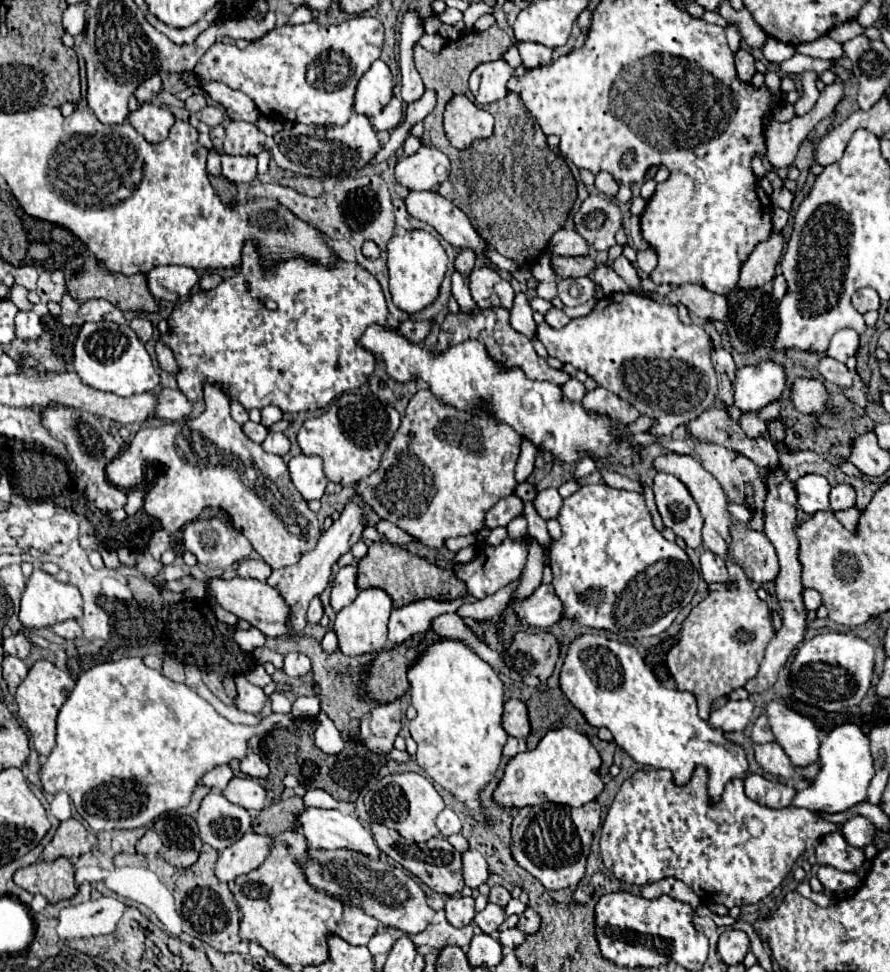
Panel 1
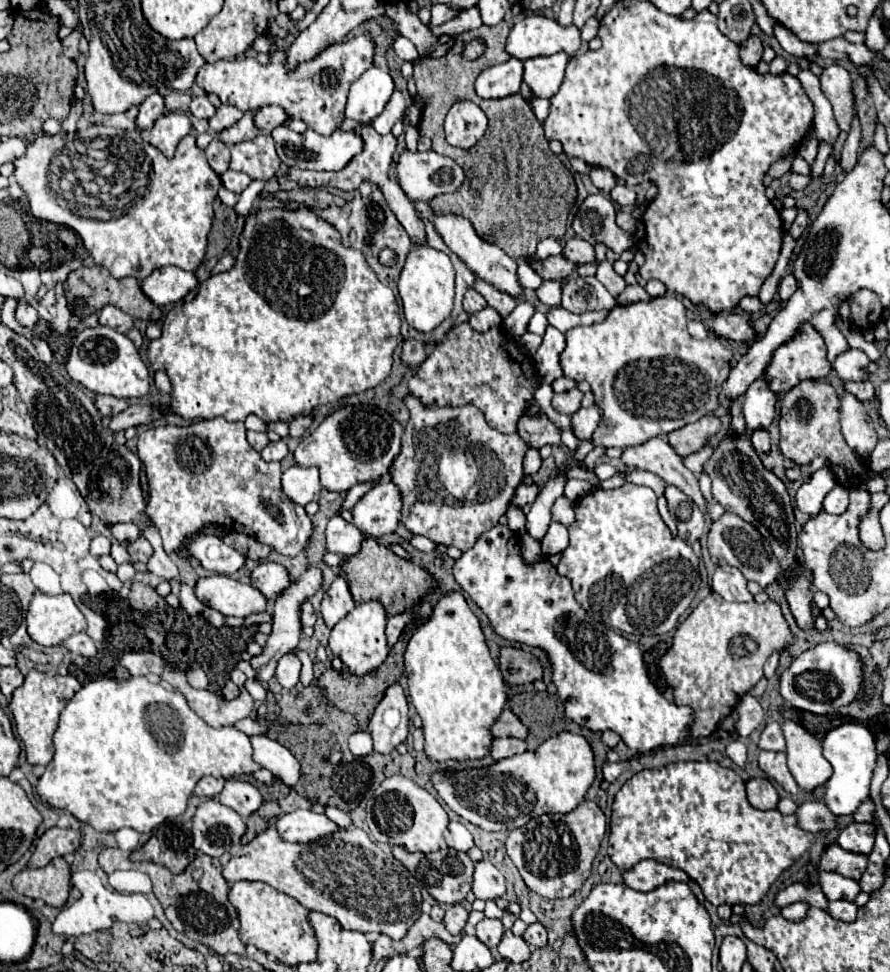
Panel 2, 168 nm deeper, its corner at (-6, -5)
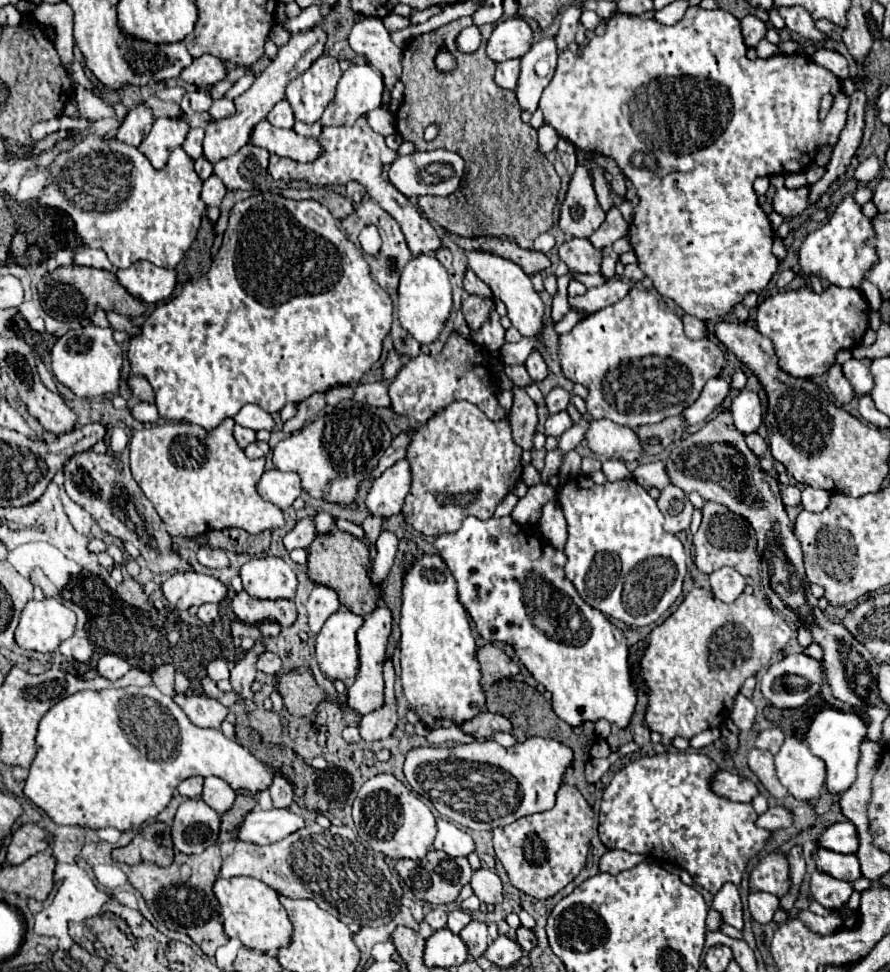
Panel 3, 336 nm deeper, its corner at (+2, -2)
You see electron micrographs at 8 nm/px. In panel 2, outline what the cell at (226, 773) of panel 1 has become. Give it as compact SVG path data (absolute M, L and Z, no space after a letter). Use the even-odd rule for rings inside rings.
M202 777L198 781L194 793L200 797L204 797L204 795L206 797L218 797L220 791L224 789L224 783L226 783L226 779L222 779L222 777Z

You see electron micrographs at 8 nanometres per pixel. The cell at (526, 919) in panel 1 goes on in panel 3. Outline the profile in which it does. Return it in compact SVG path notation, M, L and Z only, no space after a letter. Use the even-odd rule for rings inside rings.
M520 926L518 930L518 938L516 938L516 942L520 944L520 948L522 950L532 950L534 946L536 946L536 936L534 936L534 932L532 930L528 930L528 928L524 928L524 926Z

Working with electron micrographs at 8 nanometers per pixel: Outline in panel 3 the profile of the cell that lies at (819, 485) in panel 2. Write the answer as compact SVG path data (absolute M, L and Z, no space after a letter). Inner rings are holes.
M798 486L782 488L780 496L782 496L784 506L798 506L798 504L800 504L800 488L798 488Z

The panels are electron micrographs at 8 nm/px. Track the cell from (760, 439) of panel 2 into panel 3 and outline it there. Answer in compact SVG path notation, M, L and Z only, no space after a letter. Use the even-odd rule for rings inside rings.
M756 432L746 436L746 444L748 444L748 448L750 448L756 456L762 456L762 454L766 452L766 448L768 448L766 442L764 442L764 438L762 438L760 434L756 434Z

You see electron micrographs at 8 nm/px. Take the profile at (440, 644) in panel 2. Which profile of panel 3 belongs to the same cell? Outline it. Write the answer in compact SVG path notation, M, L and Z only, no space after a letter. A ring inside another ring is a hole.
M422 554L402 578L402 686L412 710L428 728L450 728L484 710L480 666L470 620L456 594L456 580L440 554Z

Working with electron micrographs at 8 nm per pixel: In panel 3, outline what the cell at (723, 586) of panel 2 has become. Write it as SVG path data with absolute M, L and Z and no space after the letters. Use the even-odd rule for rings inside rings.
M724 566L710 574L710 584L716 598L720 598L722 602L734 602L744 592L746 580L734 568Z

